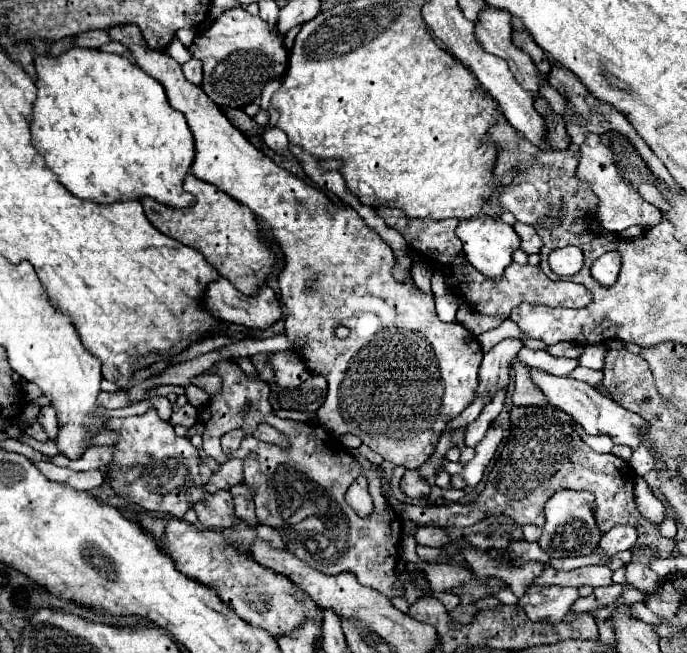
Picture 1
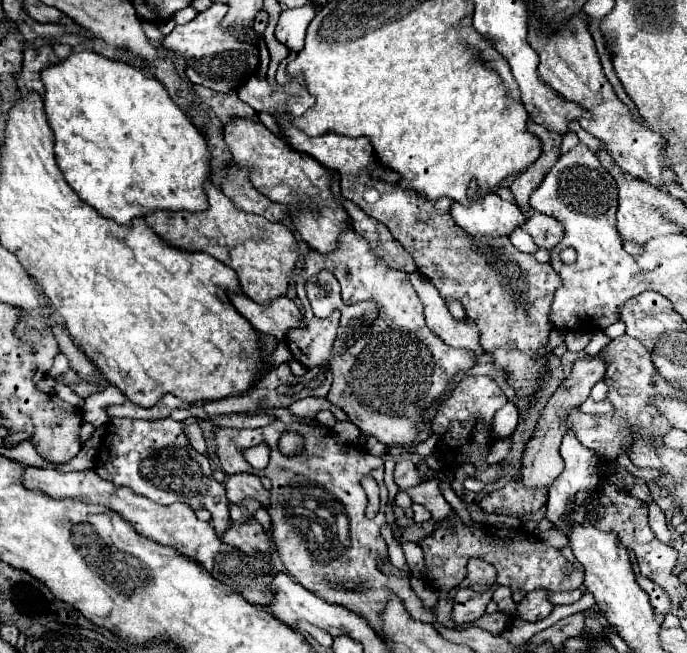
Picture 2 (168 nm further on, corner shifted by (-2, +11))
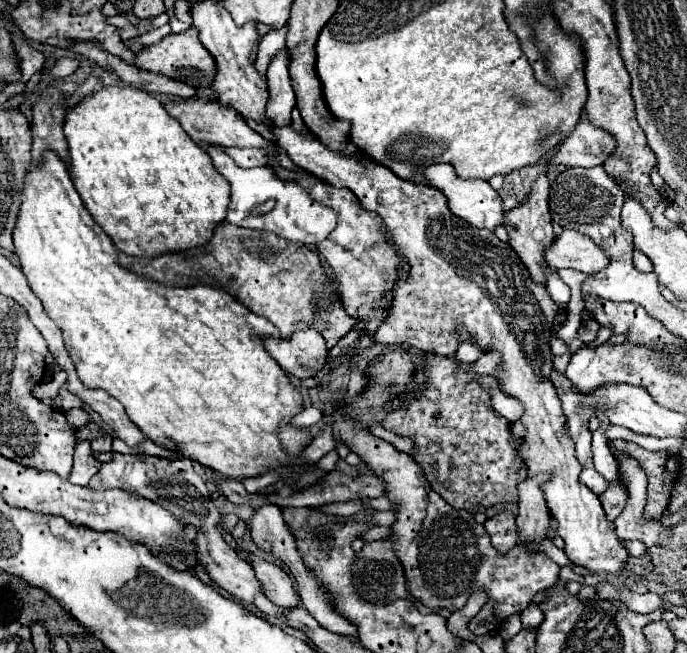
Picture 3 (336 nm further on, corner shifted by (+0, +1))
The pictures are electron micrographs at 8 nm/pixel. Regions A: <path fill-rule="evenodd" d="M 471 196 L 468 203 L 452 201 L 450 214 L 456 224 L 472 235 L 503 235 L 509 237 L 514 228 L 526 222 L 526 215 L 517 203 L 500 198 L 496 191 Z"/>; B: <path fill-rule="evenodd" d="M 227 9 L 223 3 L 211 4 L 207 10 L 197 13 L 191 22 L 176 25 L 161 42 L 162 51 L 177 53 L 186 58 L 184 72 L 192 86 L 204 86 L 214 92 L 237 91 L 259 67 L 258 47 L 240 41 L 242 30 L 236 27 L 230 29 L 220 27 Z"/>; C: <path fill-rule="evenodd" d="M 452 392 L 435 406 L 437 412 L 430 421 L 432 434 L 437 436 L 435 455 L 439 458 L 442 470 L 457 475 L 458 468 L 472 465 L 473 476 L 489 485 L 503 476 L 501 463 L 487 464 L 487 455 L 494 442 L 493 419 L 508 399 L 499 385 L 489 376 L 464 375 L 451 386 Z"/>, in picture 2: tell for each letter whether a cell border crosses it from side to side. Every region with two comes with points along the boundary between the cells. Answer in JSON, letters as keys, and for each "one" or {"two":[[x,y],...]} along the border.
{"A":"one","B":"one","C":"one"}

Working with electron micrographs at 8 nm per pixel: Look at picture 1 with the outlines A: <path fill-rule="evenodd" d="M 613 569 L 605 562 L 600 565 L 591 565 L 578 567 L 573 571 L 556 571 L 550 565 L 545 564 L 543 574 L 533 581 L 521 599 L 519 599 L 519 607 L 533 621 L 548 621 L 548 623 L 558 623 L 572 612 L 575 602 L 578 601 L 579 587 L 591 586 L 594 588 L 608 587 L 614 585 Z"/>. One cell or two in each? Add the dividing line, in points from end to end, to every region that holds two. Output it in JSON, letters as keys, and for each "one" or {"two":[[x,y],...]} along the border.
{"A":{"two":[[533,584],[558,584],[575,586],[577,588]]}}

